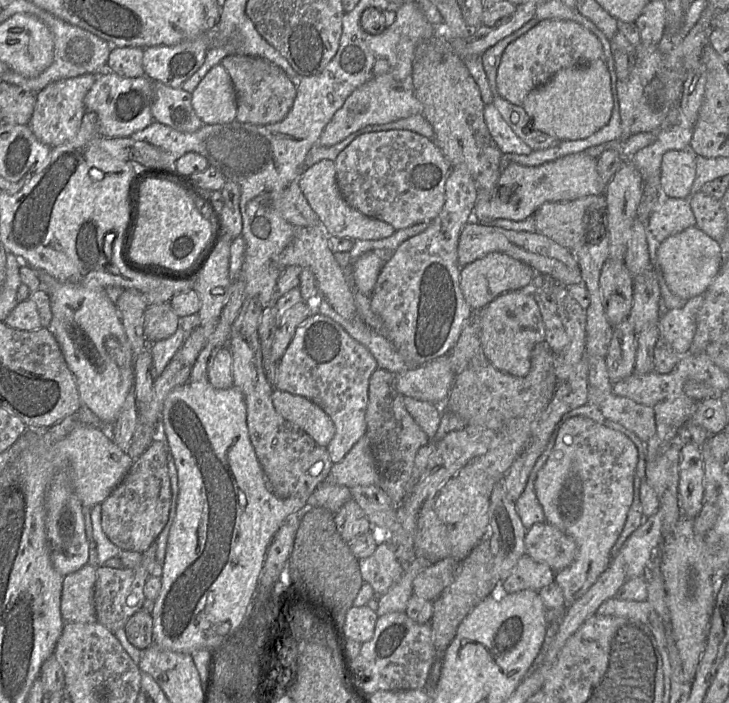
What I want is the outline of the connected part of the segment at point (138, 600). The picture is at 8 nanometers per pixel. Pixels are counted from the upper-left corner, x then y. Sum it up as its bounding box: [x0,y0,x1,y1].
[94,542,156,633]

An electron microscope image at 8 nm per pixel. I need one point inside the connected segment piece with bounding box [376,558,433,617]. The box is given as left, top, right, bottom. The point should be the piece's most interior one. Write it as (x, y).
(395, 599)

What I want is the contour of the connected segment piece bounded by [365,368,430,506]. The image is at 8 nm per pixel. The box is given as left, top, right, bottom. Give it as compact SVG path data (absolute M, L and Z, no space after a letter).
M380 368L372 373L365 422L365 435L368 437L378 472L377 486L389 496L395 506L399 506L411 487L415 457L430 439L406 411L404 396L395 386L395 374Z

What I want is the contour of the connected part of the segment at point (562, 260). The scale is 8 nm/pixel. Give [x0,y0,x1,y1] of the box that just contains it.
[457,221,582,286]

